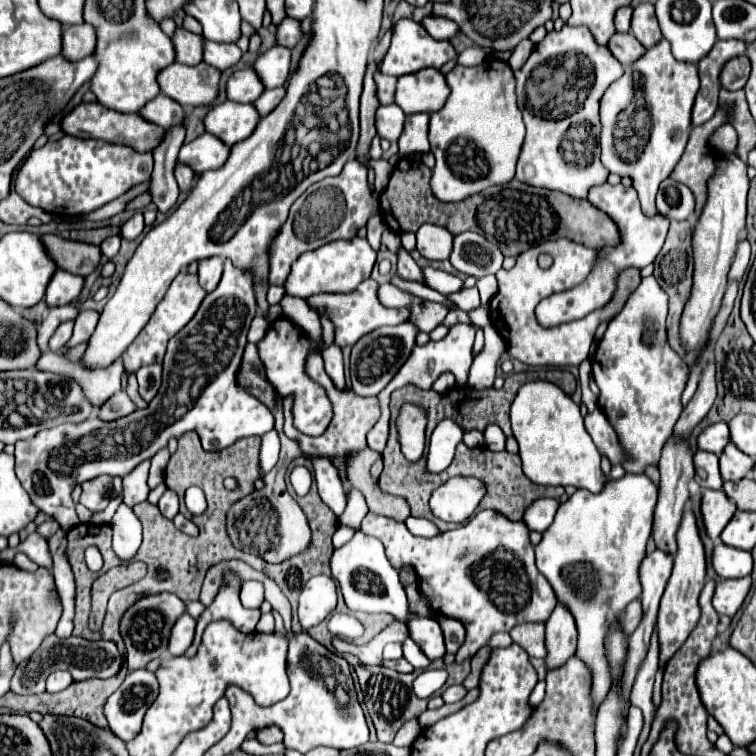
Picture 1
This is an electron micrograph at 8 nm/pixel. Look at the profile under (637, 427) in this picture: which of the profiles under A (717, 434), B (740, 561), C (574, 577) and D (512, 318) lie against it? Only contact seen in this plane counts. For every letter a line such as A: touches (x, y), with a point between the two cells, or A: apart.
A: apart
B: apart
C: touches (635, 473)
D: touches (627, 299)

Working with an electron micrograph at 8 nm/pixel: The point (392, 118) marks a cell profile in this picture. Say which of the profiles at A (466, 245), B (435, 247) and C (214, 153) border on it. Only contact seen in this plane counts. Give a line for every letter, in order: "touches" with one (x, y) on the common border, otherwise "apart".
A: apart
B: apart
C: apart

